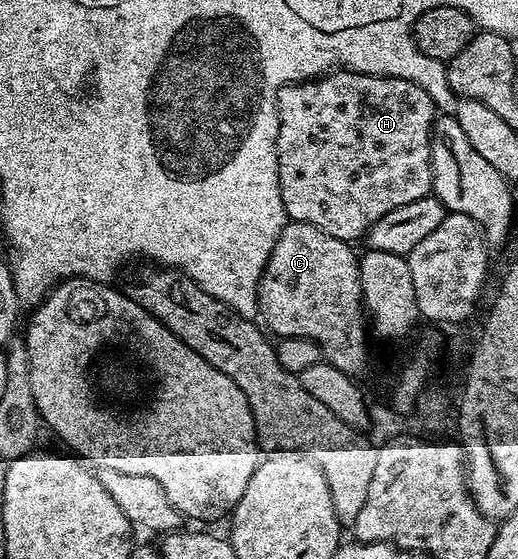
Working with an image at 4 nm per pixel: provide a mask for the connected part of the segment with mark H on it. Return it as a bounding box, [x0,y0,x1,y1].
[277,69,435,241]

